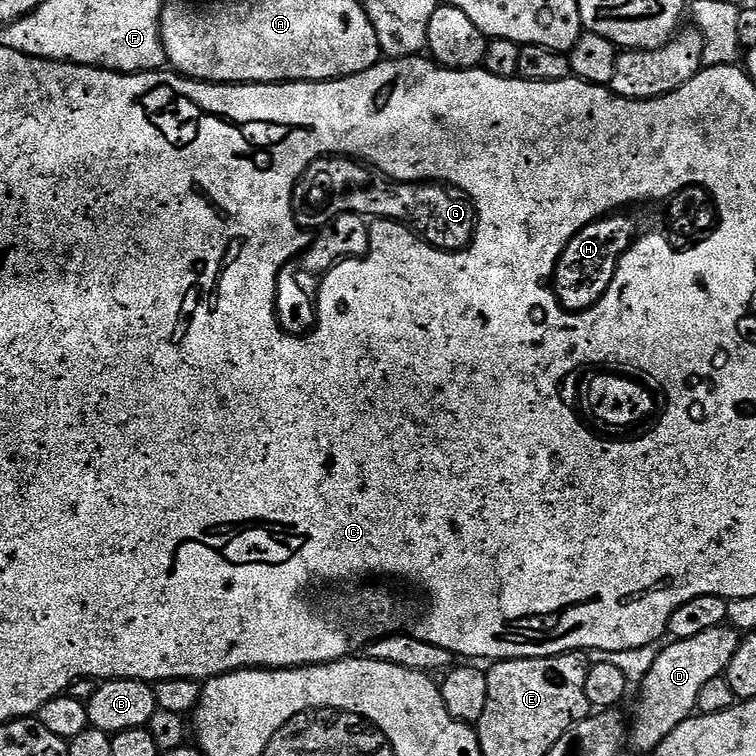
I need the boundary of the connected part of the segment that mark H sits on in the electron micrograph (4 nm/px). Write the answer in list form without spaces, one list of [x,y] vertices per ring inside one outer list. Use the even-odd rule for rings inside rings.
[[[688,180],[688,184],[672,188],[672,192],[664,192],[664,196],[623,200],[592,216],[588,224],[580,224],[580,228],[564,240],[564,248],[556,252],[552,283],[561,301],[577,300],[580,303],[577,305],[591,306],[608,300],[610,290],[606,285],[616,284],[620,264],[624,264],[625,258],[640,248],[644,240],[664,240],[676,256],[685,256],[687,252],[696,252],[696,248],[704,248],[720,228],[724,228],[724,208],[720,208],[714,189],[700,184],[700,180]],[[596,283],[600,283],[600,288],[592,288]]]

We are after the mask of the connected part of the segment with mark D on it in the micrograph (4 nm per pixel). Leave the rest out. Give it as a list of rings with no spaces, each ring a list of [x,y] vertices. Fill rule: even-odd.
[[[721,626],[705,630],[695,638],[672,640],[663,645],[650,674],[639,681],[640,697],[636,700],[636,713],[630,716],[626,728],[626,740],[636,752],[655,753],[656,748],[682,722],[686,722],[697,711],[702,686],[711,679],[718,679],[727,673],[730,658],[738,650],[742,636],[732,626]]]

